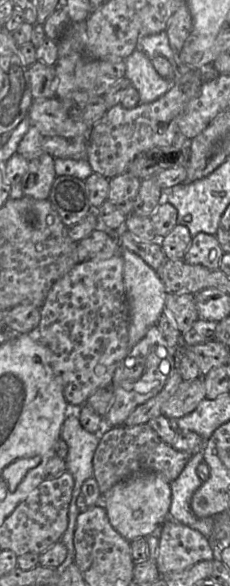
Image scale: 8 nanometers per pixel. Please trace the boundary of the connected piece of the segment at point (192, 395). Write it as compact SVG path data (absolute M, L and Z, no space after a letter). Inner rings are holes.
M203 377L183 381L176 392L163 404L162 415L169 420L177 420L193 412L206 398Z

